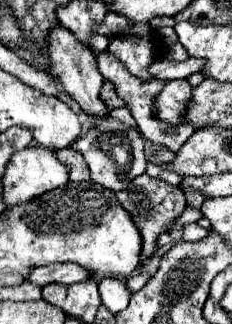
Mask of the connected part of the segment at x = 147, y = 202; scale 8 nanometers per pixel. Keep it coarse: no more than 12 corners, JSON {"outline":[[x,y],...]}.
{"outline":[[146,172],[120,204],[142,234],[142,260],[186,205],[185,194]]}

